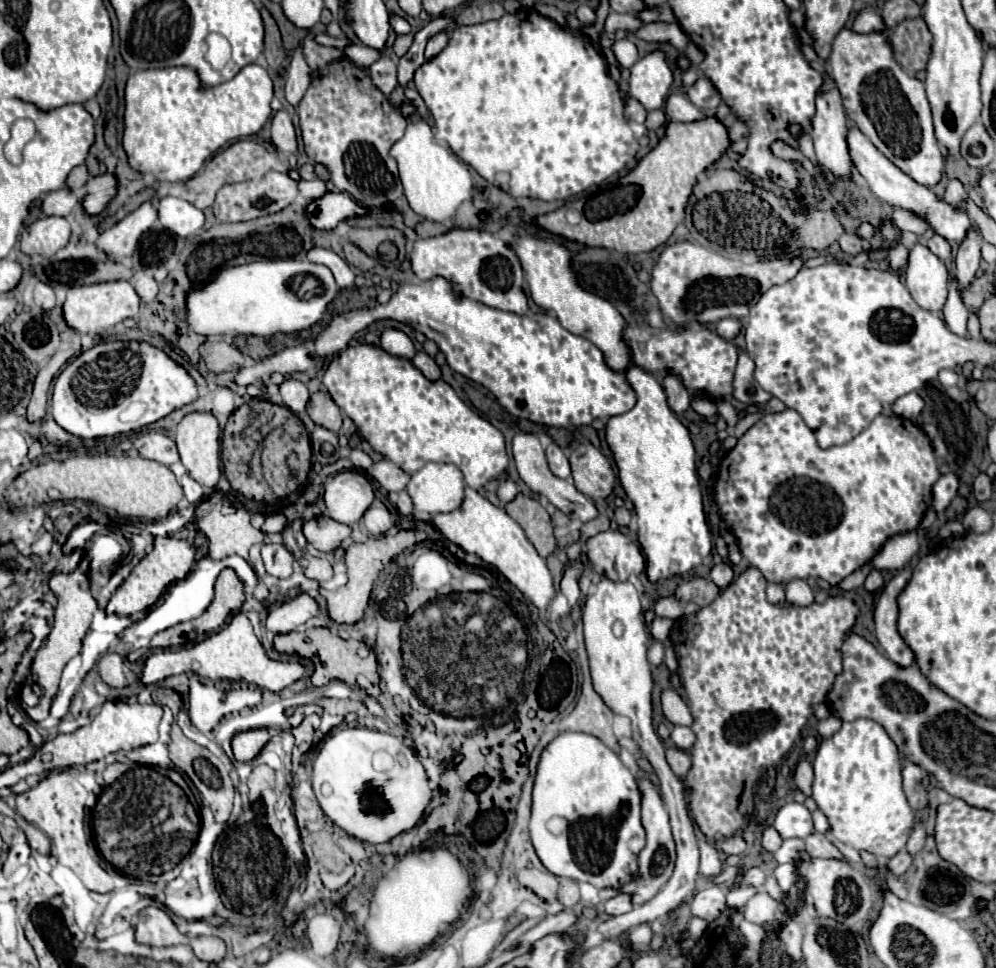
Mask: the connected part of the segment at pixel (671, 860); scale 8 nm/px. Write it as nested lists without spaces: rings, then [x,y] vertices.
[[[636,769],[636,783],[638,783],[638,789],[642,793],[642,825],[646,829],[646,845],[638,857],[638,867],[640,867],[638,871],[642,875],[642,881],[640,883],[628,883],[620,891],[634,893],[634,903],[638,905],[638,903],[644,903],[650,897],[654,897],[658,893],[658,889],[670,879],[670,875],[674,871],[674,863],[676,863],[676,843],[674,843],[672,829],[670,829],[670,817],[668,817],[668,811],[662,803],[658,787],[652,783],[650,775],[642,769]]]

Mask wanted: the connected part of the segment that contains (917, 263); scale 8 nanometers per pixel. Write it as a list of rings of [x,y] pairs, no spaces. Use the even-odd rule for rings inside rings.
[[[924,243],[910,247],[902,275],[910,295],[922,309],[940,311],[944,307],[948,295],[948,269]]]

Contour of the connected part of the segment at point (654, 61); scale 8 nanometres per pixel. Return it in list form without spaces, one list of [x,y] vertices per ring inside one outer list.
[[[656,49],[640,57],[630,69],[630,97],[640,101],[646,111],[664,109],[674,73],[666,51]]]

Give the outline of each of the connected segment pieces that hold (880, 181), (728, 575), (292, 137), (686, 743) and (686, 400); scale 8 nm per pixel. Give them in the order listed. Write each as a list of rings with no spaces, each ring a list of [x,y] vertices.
[[[850,127],[848,141],[850,141],[850,157],[854,157],[854,167],[868,181],[868,185],[876,197],[880,197],[882,201],[886,201],[892,207],[900,207],[900,209],[914,213],[936,235],[944,237],[946,241],[962,243],[962,239],[974,227],[974,221],[964,211],[960,211],[956,205],[950,205],[944,199],[940,199],[938,195],[934,195],[932,189],[918,185],[916,181],[910,181],[910,177],[906,177],[906,173],[902,173],[900,169],[894,169],[894,163],[886,161],[886,157],[882,157],[882,153],[878,153],[878,149],[874,149],[870,139],[866,135],[862,135],[856,127]]]
[[[718,563],[718,565],[712,567],[710,577],[712,577],[712,581],[714,581],[720,589],[724,589],[724,587],[728,587],[728,585],[732,583],[734,573],[732,573],[732,569],[730,569],[728,563]]]
[[[278,111],[272,119],[272,143],[278,151],[296,155],[298,153],[298,139],[292,125],[292,119],[286,111]]]
[[[674,727],[670,739],[672,739],[672,743],[674,743],[678,749],[684,749],[684,751],[686,751],[686,749],[690,749],[690,747],[694,745],[696,735],[694,735],[694,731],[692,731],[690,727]]]
[[[666,375],[662,381],[662,387],[666,391],[668,397],[668,405],[674,413],[684,413],[686,409],[690,409],[690,393],[686,391],[686,387],[678,381],[678,377],[674,375]]]

